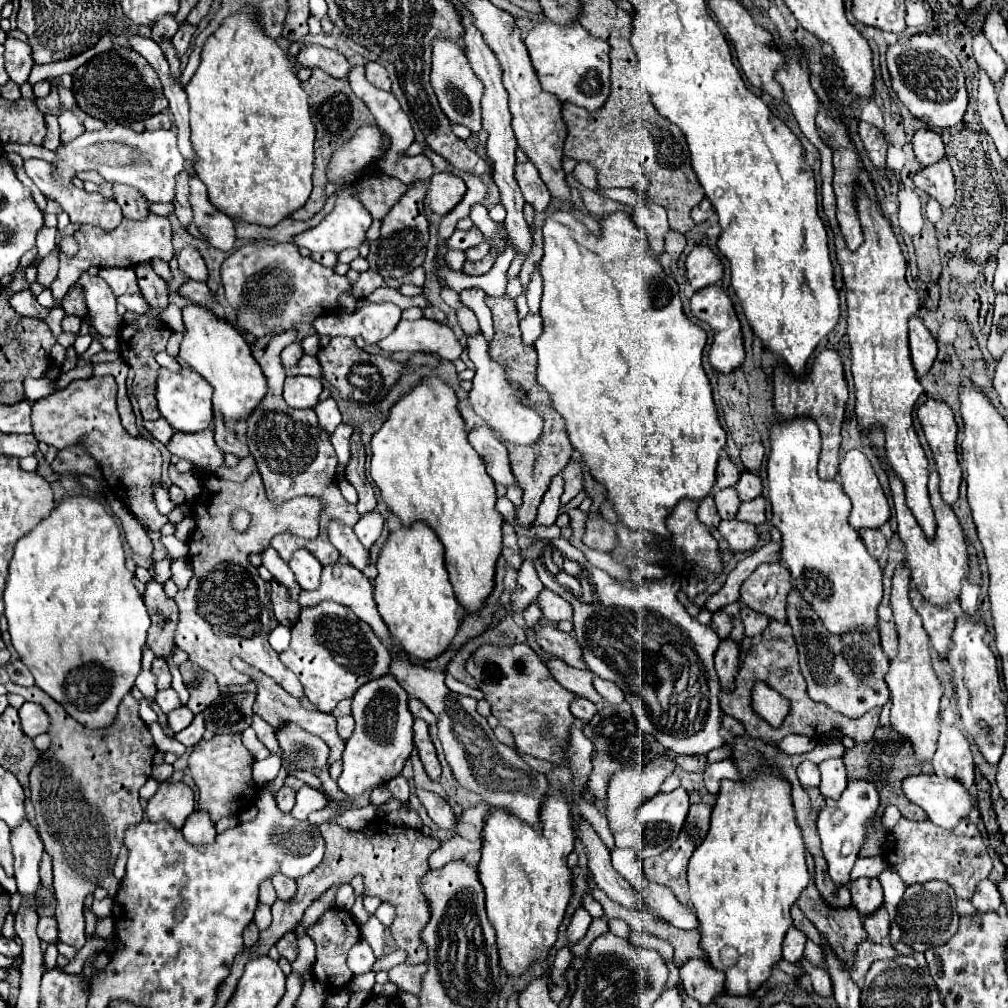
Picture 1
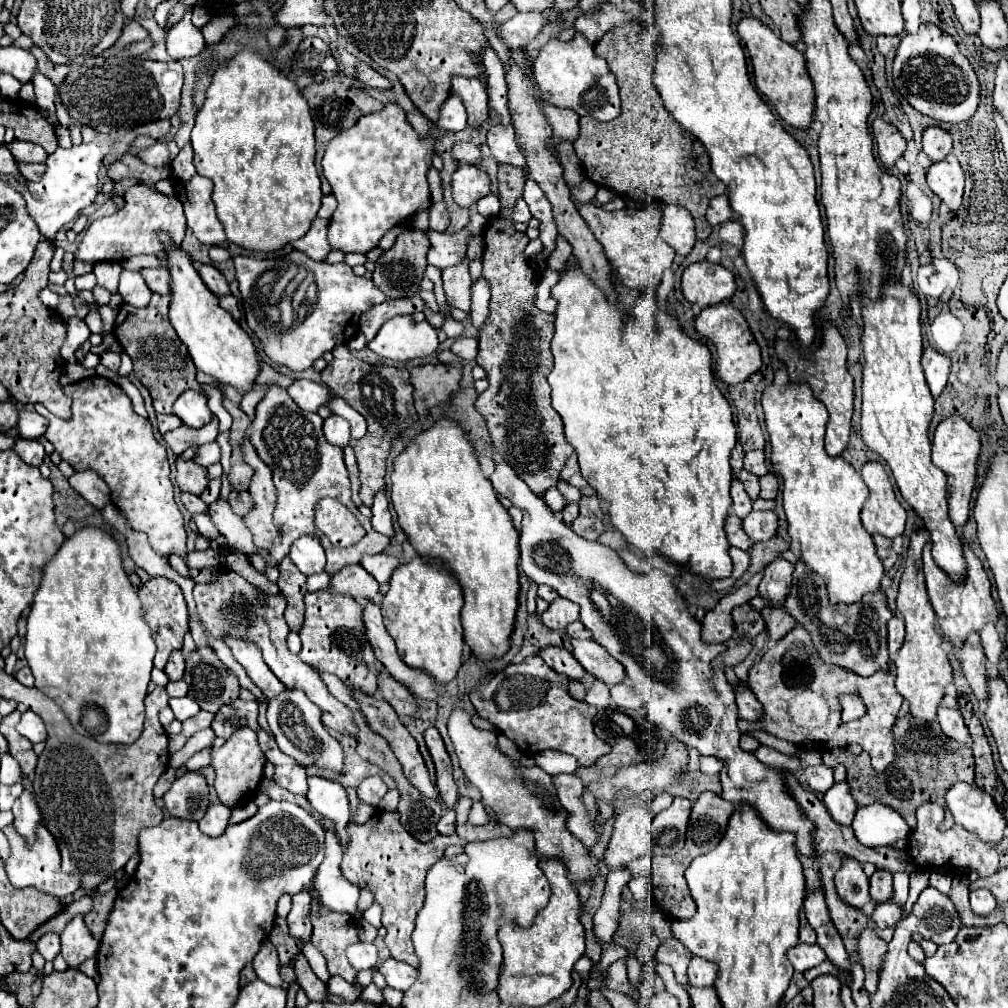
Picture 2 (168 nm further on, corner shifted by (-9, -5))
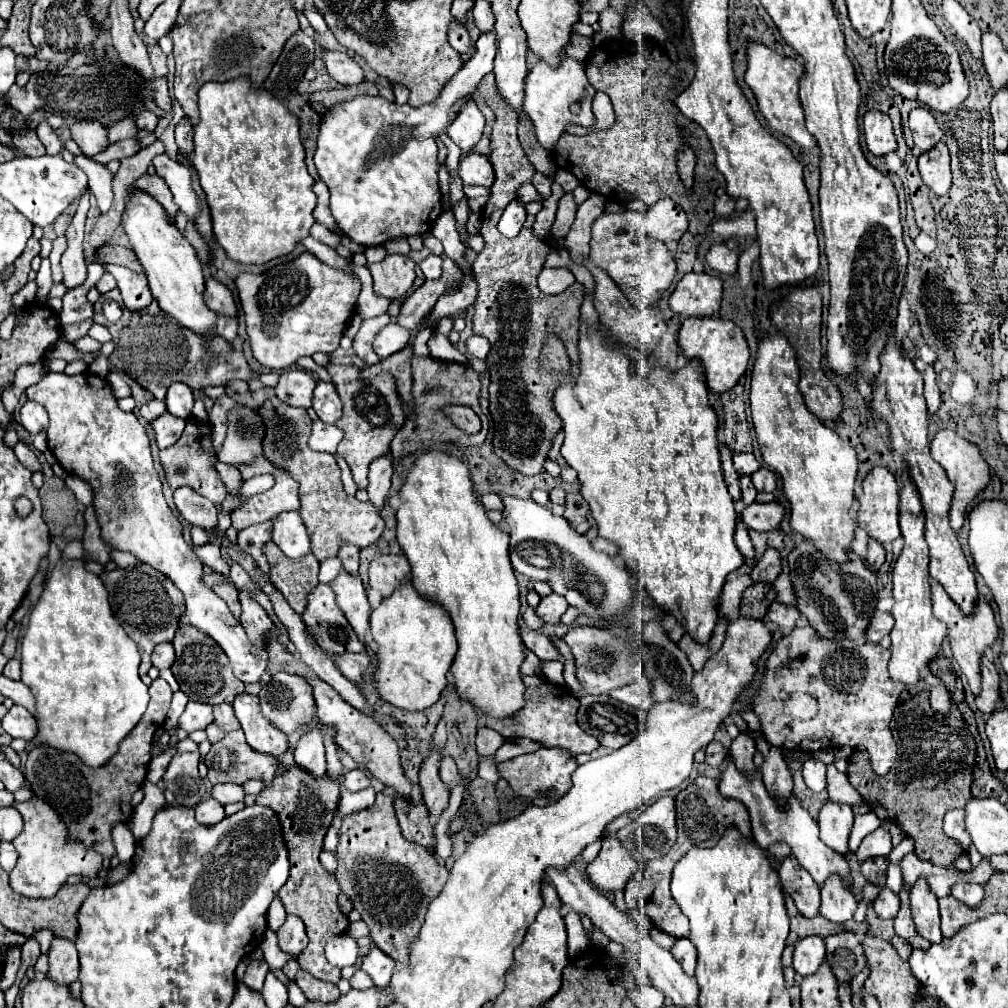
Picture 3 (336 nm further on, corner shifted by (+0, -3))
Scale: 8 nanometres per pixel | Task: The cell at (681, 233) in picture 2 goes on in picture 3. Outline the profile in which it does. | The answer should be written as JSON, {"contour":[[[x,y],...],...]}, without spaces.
{"contour":[[[670,198],[658,200],[656,204],[648,206],[644,214],[644,224],[648,234],[662,242],[680,240],[682,234],[688,230],[686,212]]]}

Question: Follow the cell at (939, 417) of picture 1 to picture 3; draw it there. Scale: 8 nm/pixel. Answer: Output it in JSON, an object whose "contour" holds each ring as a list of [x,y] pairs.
{"contour":[[[942,430],[936,434],[936,438],[930,444],[932,448],[932,458],[944,468],[946,476],[950,478],[950,482],[954,484],[954,500],[952,500],[952,508],[950,508],[950,526],[958,532],[964,524],[964,516],[970,510],[972,500],[988,486],[990,482],[990,468],[986,464],[986,460],[982,458],[978,446],[970,444],[968,440],[964,440],[962,436],[958,436],[954,430]]]}

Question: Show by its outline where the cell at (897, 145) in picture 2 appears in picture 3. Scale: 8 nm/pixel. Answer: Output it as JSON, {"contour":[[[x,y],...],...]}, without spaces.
{"contour":[[[868,110],[864,114],[864,138],[868,150],[876,156],[884,156],[896,150],[896,138],[892,132],[892,120],[878,110]]]}

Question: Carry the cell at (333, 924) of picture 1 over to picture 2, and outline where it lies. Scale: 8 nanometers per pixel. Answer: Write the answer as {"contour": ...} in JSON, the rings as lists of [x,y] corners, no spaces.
{"contour":[[[317,906],[311,908],[311,922],[313,922],[313,944],[323,952],[327,958],[327,968],[331,976],[341,976],[347,982],[355,982],[357,970],[347,962],[347,946],[359,942],[359,930],[353,924],[351,916],[329,912]]]}

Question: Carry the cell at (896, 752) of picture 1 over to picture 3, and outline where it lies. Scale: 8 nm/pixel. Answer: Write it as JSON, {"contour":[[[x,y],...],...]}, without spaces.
{"contour":[[[920,692],[894,710],[890,730],[898,744],[898,760],[886,776],[874,776],[870,756],[856,748],[848,760],[848,780],[868,802],[878,802],[886,808],[888,820],[902,826],[906,836],[914,840],[914,850],[920,860],[936,866],[952,866],[962,856],[962,848],[942,832],[946,810],[964,808],[972,798],[972,780],[976,768],[976,742],[970,734],[962,712],[952,704],[950,712],[934,712],[928,692]]]}

